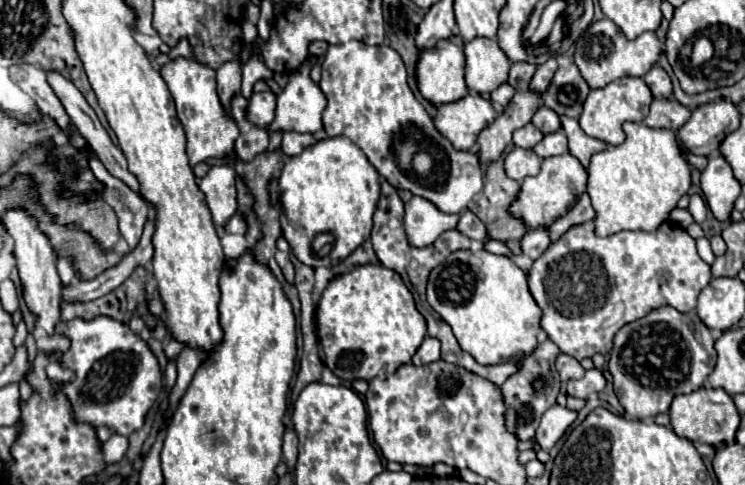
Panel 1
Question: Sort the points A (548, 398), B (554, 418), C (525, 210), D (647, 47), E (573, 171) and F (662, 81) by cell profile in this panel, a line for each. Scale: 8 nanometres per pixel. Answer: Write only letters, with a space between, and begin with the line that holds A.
A
B
C E
D
F

